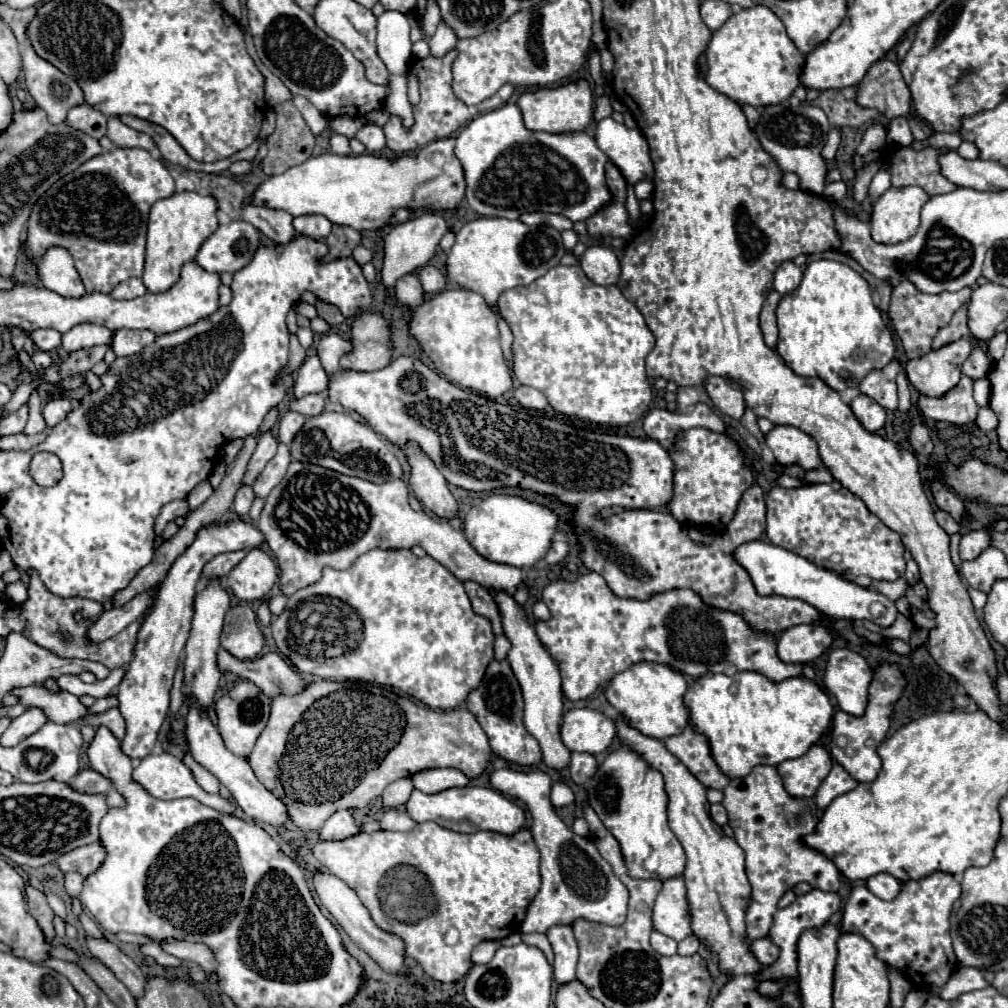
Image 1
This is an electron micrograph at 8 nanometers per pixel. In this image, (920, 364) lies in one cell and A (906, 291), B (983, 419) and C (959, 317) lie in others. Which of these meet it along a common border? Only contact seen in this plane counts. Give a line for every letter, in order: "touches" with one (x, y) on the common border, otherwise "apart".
A: touches (918, 357)
B: apart
C: touches (948, 342)

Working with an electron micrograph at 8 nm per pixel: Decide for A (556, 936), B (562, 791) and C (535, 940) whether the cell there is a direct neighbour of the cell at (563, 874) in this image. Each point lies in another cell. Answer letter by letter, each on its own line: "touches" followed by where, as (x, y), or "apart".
A: touches (557, 923)
B: touches (549, 796)
C: touches (532, 932)

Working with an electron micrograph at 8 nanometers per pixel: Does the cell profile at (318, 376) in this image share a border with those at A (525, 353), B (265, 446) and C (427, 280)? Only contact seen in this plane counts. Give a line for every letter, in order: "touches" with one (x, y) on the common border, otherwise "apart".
A: apart
B: apart
C: apart

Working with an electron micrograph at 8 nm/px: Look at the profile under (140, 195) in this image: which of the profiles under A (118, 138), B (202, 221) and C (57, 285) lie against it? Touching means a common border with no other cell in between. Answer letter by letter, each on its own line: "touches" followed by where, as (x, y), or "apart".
A: touches (133, 147)
B: touches (146, 230)
C: touches (73, 263)

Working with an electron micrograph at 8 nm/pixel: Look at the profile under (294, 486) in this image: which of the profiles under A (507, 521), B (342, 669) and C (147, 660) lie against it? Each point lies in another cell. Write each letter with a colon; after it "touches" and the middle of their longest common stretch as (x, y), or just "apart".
A: touches (485, 557)
B: touches (348, 566)
C: touches (260, 531)

